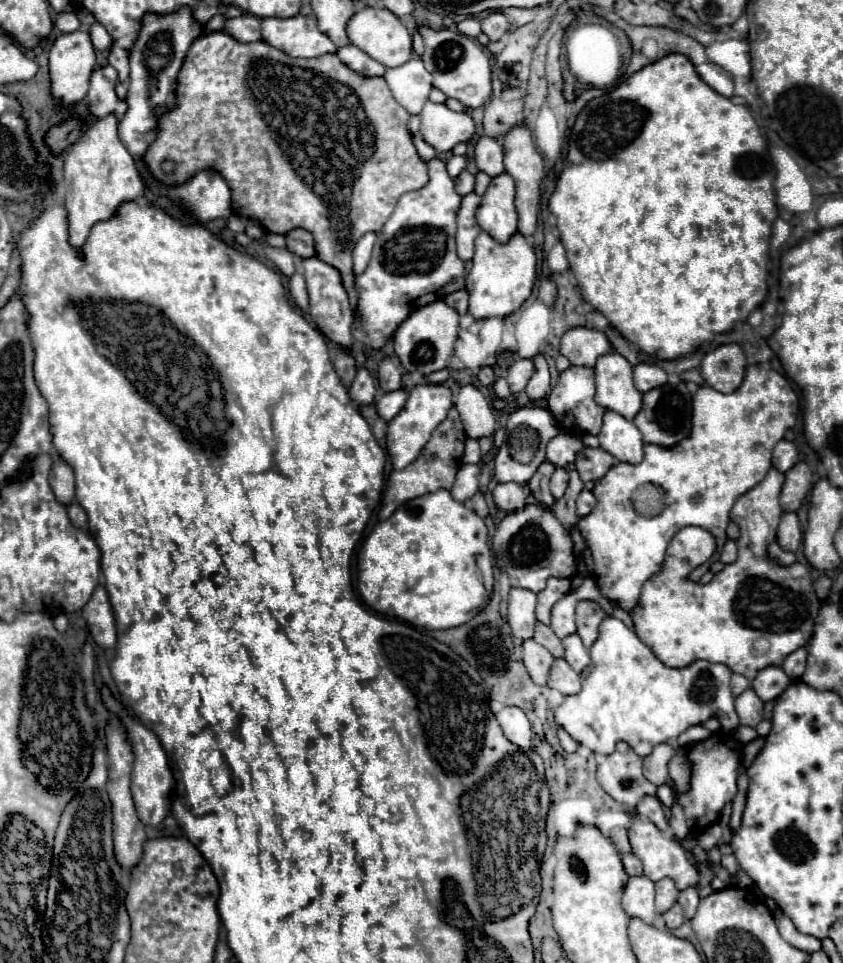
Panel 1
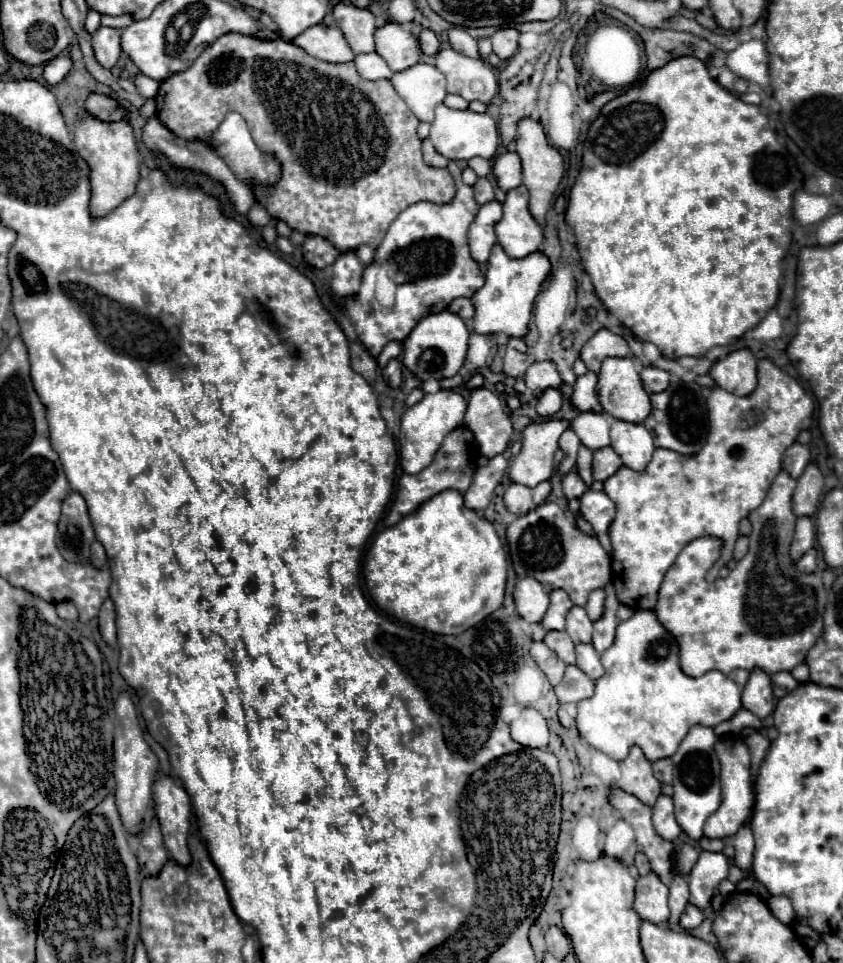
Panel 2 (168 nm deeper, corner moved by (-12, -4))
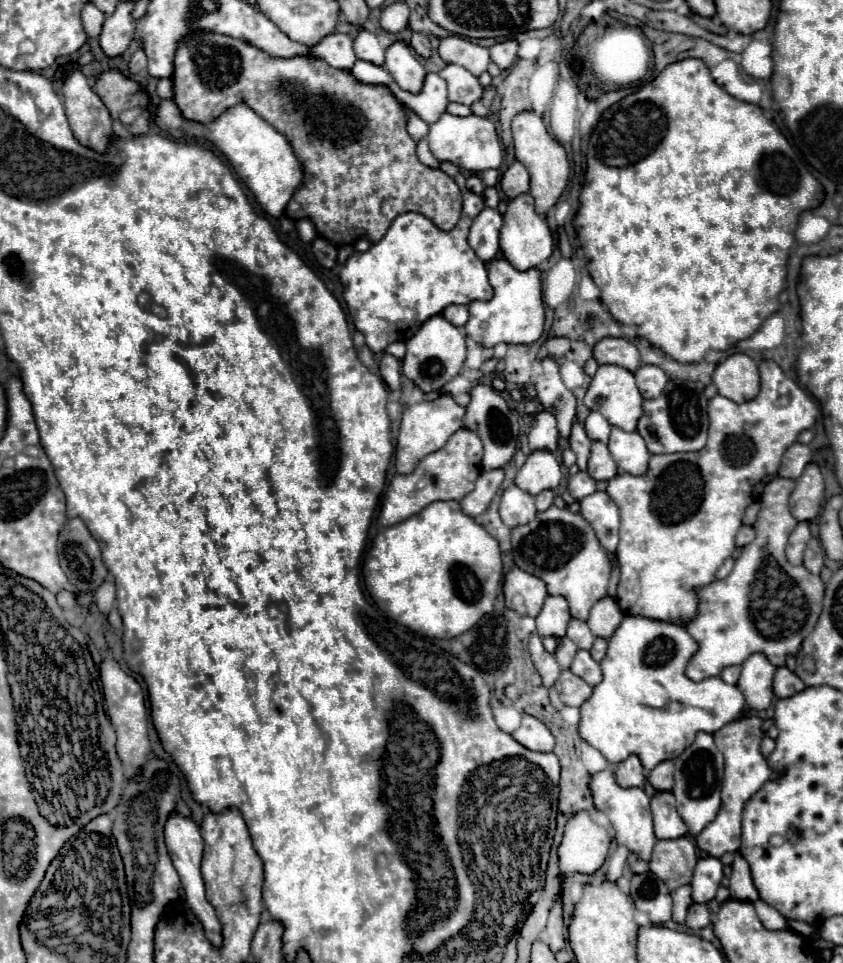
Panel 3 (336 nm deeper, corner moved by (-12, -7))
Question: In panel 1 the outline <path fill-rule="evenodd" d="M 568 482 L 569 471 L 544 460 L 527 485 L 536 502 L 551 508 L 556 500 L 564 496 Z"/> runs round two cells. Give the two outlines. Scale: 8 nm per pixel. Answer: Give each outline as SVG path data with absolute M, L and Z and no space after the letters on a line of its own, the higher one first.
M544 460L536 470L536 473L534 473L534 476L532 476L532 479L527 483L535 501L549 508L554 506L554 502L557 500L549 488L551 475L555 473L556 469L557 466L554 463Z
M557 467L554 474L551 475L550 478L550 492L554 496L555 499L560 499L560 497L564 496L564 492L568 487L569 482L569 471L565 468Z

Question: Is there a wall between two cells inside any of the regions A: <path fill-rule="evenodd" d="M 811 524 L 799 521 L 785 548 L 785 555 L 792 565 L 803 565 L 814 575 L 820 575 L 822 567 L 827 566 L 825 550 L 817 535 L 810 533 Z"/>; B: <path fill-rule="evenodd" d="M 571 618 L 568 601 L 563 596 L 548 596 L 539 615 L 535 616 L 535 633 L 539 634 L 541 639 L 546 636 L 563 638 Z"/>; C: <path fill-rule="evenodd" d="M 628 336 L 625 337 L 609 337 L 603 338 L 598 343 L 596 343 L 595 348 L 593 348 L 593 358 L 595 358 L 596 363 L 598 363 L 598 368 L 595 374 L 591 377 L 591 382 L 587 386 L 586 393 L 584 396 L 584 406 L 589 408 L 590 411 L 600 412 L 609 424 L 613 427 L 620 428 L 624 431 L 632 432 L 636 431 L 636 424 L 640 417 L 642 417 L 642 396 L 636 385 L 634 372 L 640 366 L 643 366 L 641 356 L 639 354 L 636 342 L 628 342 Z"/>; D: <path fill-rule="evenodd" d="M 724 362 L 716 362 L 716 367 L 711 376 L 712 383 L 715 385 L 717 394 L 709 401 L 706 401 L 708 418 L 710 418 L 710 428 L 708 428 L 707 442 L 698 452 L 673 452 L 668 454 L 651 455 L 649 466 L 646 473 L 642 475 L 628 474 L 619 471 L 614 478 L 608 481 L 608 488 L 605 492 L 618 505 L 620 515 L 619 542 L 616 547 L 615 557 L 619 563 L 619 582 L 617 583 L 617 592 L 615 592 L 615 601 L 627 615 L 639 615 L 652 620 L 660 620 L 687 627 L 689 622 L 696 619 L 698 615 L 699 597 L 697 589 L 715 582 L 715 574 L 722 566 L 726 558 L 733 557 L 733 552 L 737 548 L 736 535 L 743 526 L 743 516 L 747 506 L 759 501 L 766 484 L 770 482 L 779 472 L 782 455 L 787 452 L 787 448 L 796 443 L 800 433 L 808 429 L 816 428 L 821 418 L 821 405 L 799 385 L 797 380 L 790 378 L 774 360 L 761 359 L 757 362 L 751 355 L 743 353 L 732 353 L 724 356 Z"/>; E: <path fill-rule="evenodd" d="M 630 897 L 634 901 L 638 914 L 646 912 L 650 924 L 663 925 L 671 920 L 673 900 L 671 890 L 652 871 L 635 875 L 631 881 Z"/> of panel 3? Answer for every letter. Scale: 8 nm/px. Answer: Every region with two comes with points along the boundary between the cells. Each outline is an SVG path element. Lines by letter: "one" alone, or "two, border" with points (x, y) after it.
A: two, border (812, 534), (802, 554), (803, 564)
B: one
C: two, border (598, 365), (612, 363), (625, 367), (632, 373)
D: two, border (758, 362), (760, 387), (753, 397), (742, 402), (736, 402), (720, 393), (717, 394)
E: one

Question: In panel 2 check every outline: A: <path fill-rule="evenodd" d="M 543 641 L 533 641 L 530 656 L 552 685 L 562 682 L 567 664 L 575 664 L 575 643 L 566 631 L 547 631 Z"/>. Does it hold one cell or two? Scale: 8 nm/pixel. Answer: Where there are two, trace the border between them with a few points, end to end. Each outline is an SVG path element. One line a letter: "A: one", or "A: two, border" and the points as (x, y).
A: two, border (543, 641), (554, 652), (566, 664)

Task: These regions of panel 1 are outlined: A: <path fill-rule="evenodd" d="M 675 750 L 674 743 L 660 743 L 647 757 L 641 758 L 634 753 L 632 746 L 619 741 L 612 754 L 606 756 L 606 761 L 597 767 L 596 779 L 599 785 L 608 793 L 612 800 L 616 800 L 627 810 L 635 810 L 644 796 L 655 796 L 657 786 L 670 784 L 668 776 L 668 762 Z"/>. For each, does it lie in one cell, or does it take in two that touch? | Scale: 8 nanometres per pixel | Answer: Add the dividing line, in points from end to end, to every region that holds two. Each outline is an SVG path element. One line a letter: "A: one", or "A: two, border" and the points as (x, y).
A: two, border (643, 758), (643, 775), (657, 785)

